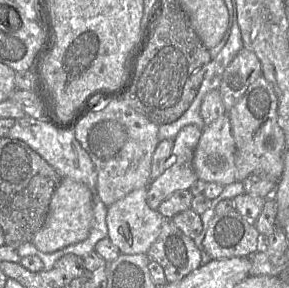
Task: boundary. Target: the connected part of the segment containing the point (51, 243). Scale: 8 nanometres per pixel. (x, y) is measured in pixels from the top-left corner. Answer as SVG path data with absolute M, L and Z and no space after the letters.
M63 178L50 200L46 220L32 238L32 243L43 253L53 253L87 239L92 222L93 196L91 190L82 182Z

